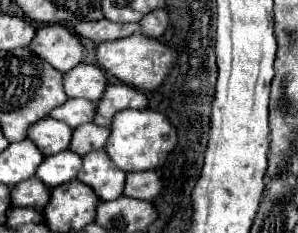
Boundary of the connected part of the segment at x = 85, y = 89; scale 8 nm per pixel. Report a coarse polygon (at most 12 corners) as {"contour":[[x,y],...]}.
{"contour":[[80,63],[64,75],[68,97],[100,101],[108,85],[98,65]]}

